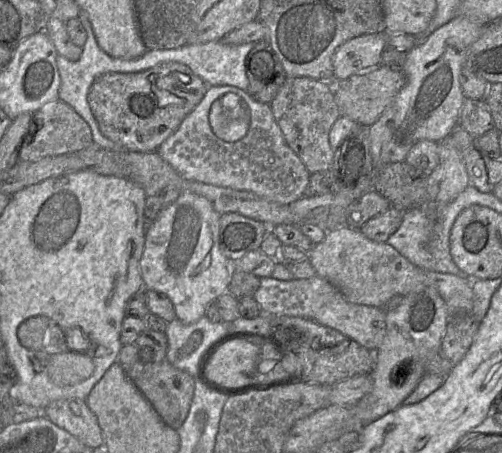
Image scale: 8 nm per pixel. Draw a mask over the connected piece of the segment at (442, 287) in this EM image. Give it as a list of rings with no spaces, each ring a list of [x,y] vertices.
[[[341,226],[335,230],[331,230],[331,231],[327,231],[326,233],[326,236],[324,238],[324,240],[322,242],[320,242],[319,244],[315,245],[312,250],[308,253],[308,260],[309,262],[311,263],[311,265],[313,266],[313,268],[315,269],[316,271],[316,274],[318,276],[320,276],[321,278],[324,278],[325,280],[327,280],[328,282],[330,282],[333,286],[335,286],[339,292],[343,295],[343,297],[346,299],[347,302],[349,303],[353,303],[353,304],[359,304],[359,305],[366,305],[366,306],[372,306],[372,307],[377,307],[377,308],[385,308],[387,302],[393,298],[394,296],[396,295],[400,295],[402,297],[406,296],[407,294],[409,294],[410,292],[414,291],[414,290],[420,290],[421,288],[424,288],[424,287],[434,287],[438,293],[441,295],[441,297],[444,299],[444,300],[447,300],[453,296],[459,296],[459,297],[462,297],[462,298],[465,298],[465,299],[469,299],[469,300],[473,300],[473,291],[472,291],[472,284],[471,284],[471,279],[478,279],[478,278],[468,278],[468,279],[464,279],[464,278],[461,278],[461,277],[458,277],[456,275],[452,275],[452,274],[447,274],[447,273],[440,273],[440,272],[435,272],[435,271],[427,271],[427,270],[424,270],[424,269],[421,269],[415,265],[413,265],[410,261],[408,261],[405,257],[403,257],[400,253],[398,253],[396,251],[396,249],[394,249],[392,246],[390,246],[389,244],[387,244],[387,242],[385,243],[378,243],[378,242],[374,242],[374,241],[371,241],[370,239],[368,239],[363,233],[360,232],[359,229],[354,229],[354,228],[351,228],[351,227],[348,227],[348,226]]]

